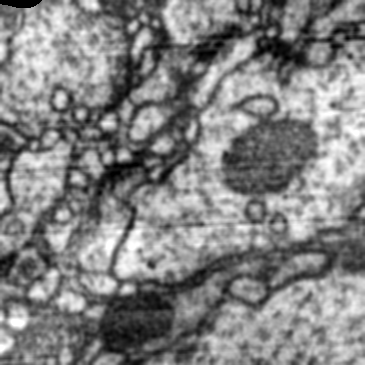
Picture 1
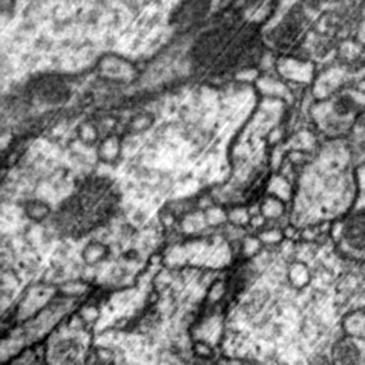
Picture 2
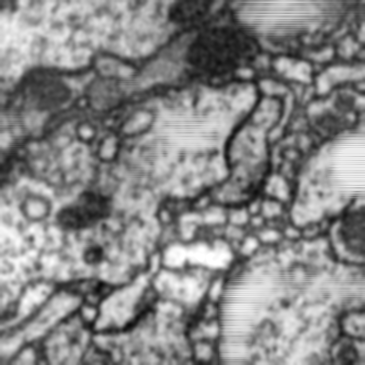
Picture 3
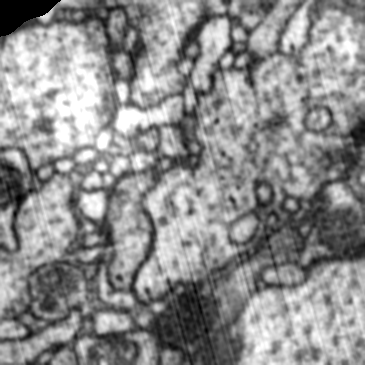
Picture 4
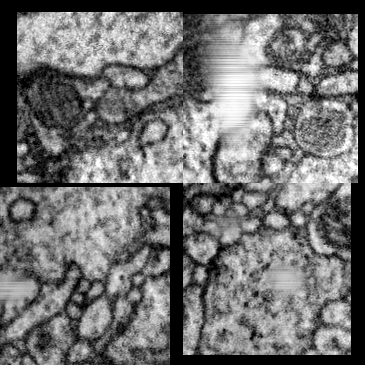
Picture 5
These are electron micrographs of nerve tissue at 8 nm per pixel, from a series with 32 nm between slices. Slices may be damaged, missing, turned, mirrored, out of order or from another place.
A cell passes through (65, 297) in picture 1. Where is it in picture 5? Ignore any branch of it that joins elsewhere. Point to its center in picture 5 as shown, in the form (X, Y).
(281, 81)

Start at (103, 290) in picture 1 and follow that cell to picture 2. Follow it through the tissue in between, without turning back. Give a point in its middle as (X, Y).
(266, 86)

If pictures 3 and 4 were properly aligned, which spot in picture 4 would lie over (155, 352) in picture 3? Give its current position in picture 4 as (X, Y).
(162, 12)

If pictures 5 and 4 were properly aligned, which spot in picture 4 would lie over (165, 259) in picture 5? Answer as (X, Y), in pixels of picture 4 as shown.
(167, 112)

